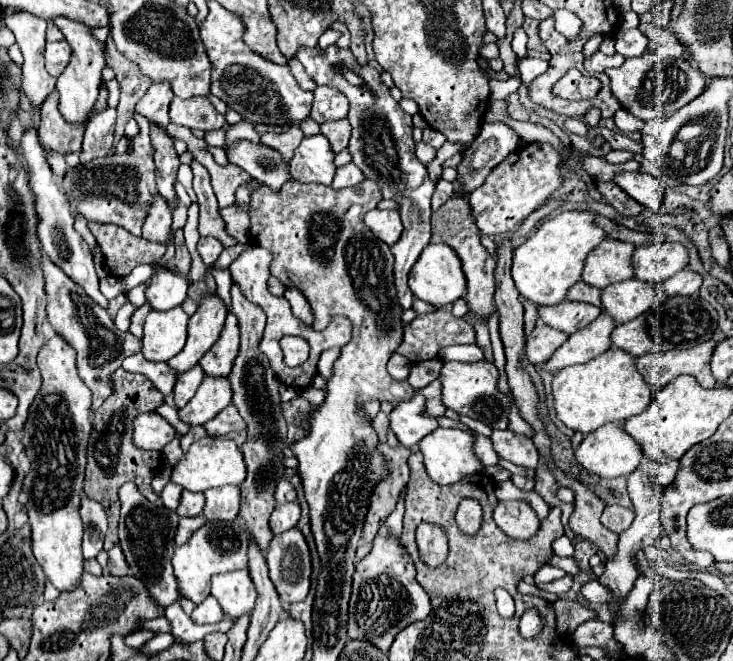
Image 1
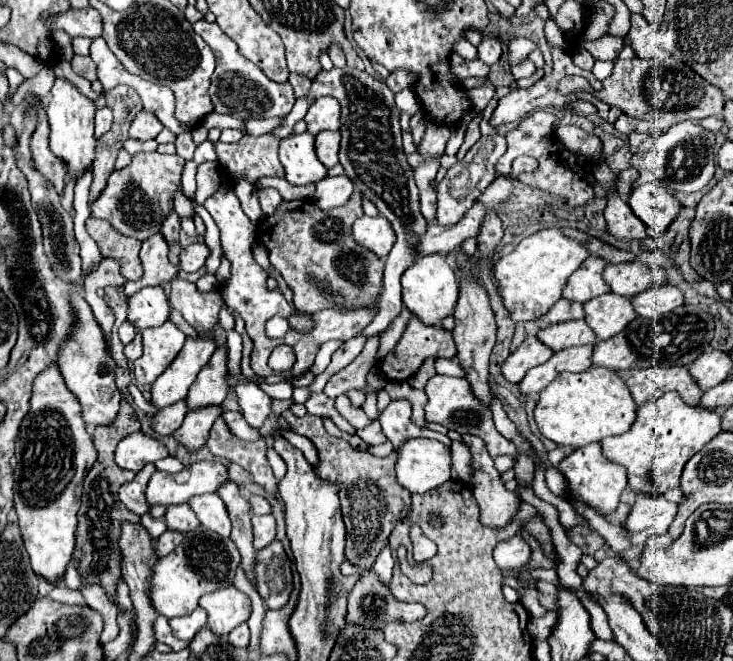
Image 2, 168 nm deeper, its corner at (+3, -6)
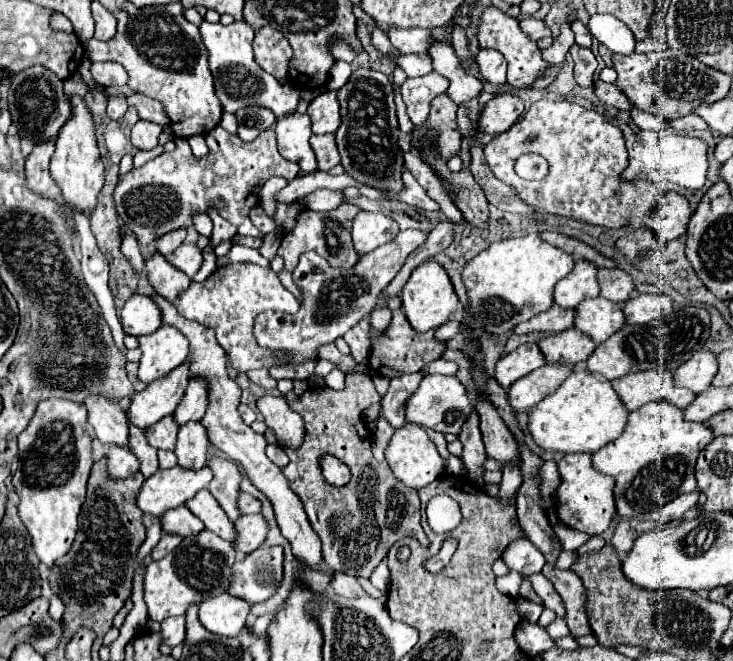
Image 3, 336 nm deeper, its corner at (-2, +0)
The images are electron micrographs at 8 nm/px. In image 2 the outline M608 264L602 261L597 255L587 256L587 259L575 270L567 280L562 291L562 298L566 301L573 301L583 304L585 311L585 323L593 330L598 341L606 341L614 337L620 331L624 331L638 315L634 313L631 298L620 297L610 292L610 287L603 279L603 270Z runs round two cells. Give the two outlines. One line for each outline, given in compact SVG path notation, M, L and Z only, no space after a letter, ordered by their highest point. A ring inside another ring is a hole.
M597 255L587 256L587 259L575 270L567 280L562 291L566 301L585 303L590 299L610 292L610 287L603 279L603 270L608 264Z
M605 293L583 303L585 323L598 341L606 341L624 331L638 315L634 313L631 298Z

